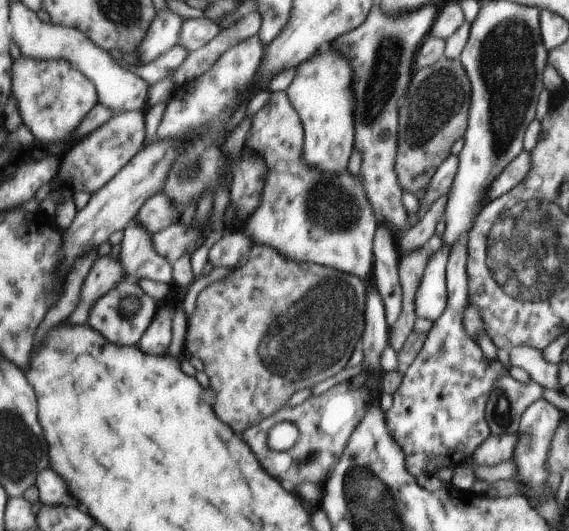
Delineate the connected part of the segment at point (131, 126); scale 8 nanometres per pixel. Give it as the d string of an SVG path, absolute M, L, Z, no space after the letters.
M146 110L115 112L105 125L76 142L61 159L58 180L73 191L91 195L105 187L144 147L145 113Z

